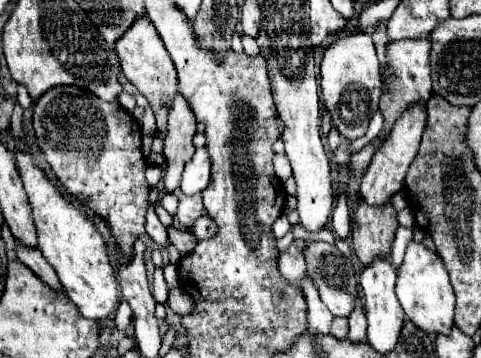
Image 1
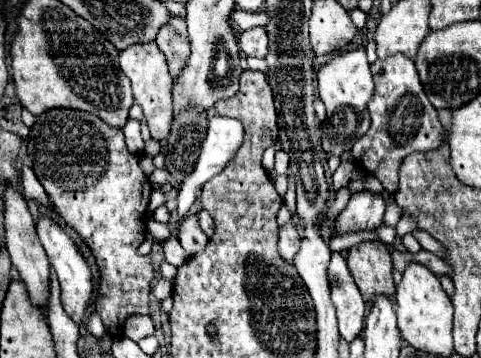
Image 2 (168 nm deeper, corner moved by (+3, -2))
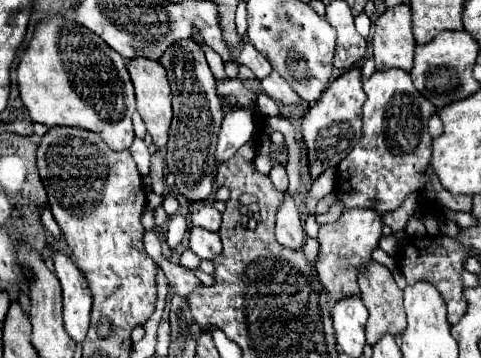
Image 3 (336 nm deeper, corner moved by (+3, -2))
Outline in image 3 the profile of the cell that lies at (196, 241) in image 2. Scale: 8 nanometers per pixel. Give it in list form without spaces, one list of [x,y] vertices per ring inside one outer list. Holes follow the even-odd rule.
[[[193,226],[189,230],[189,248],[205,260],[213,260],[221,252],[221,240],[215,232],[209,232],[205,228]]]

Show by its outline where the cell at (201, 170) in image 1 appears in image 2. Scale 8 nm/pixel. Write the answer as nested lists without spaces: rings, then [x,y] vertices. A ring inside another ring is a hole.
[[[213,116],[213,118],[211,118],[209,130],[207,130],[207,138],[205,138],[205,142],[203,142],[203,146],[201,146],[201,154],[199,154],[197,166],[195,166],[195,170],[183,180],[183,188],[181,188],[179,196],[177,196],[177,200],[179,200],[179,208],[177,208],[179,220],[183,220],[183,218],[187,216],[187,212],[189,212],[189,208],[191,208],[191,204],[195,202],[195,198],[197,198],[201,186],[203,186],[209,178],[213,178],[215,174],[219,174],[219,172],[233,160],[233,156],[237,154],[241,142],[243,142],[243,124],[241,124],[241,122],[237,122],[237,120],[233,120],[233,118],[225,118],[225,116]]]

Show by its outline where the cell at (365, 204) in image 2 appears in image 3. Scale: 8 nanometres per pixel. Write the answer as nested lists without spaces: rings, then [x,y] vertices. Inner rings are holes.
[[[371,208],[345,210],[337,222],[321,226],[319,236],[317,236],[321,244],[321,252],[317,260],[317,274],[323,286],[327,288],[331,300],[361,294],[357,286],[357,266],[363,266],[369,262],[371,252],[381,238],[381,228],[383,228],[383,220]]]

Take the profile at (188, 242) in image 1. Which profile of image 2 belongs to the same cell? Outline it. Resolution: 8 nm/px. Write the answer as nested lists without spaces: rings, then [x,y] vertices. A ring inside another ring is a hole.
[[[149,218],[149,222],[147,222],[147,232],[149,232],[155,240],[167,240],[167,238],[171,236],[167,224],[157,224],[153,218]]]

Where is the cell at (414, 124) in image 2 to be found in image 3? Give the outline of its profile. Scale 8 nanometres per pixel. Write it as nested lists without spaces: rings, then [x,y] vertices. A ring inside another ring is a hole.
[[[407,70],[373,72],[363,82],[363,88],[367,94],[367,102],[363,104],[363,136],[339,164],[335,194],[345,208],[371,206],[371,200],[375,200],[375,210],[383,214],[399,208],[411,192],[423,188],[421,172],[427,168],[433,152],[427,120],[435,112],[435,106],[413,86]]]

